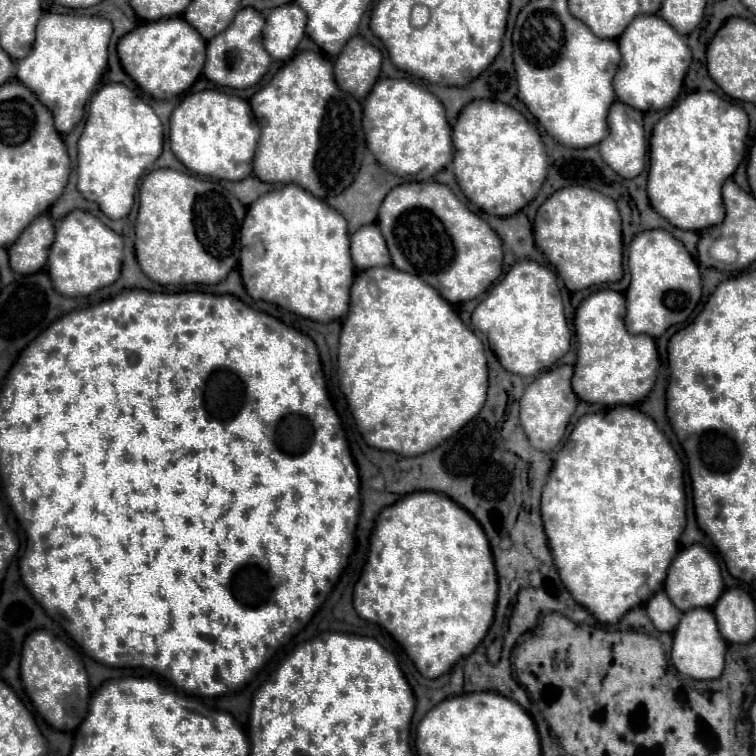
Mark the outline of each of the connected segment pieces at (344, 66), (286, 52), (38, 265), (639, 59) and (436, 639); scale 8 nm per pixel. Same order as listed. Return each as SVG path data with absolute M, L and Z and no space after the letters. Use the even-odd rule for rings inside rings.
M354 36L352 40L348 40L344 52L340 52L334 64L336 84L340 84L340 90L362 100L378 80L380 66L382 52L362 36Z
M284 4L270 12L264 28L264 48L276 60L288 60L304 36L306 12L298 4Z
M38 216L12 244L10 268L18 274L32 274L44 268L48 260L48 248L54 240L54 224L50 216Z
M638 16L618 38L622 60L614 76L616 98L636 110L664 110L668 108L680 88L692 62L686 40L660 16Z
M412 492L378 514L368 562L354 592L356 612L386 628L402 644L420 674L438 678L460 658L470 656L486 636L494 618L498 582L491 547L474 516L444 494Z

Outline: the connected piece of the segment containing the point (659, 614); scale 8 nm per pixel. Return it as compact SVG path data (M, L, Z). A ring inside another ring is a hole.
M662 590L650 598L650 602L646 604L646 612L648 612L652 624L660 632L674 632L676 624L680 622L680 616L682 616L682 612L668 600L668 596Z

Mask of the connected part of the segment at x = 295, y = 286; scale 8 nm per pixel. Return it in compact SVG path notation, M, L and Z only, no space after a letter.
M286 184L284 188L266 192L248 208L238 243L234 248L240 248L240 256L234 270L238 270L243 285L254 300L270 302L316 322L332 322L346 316L350 306L354 264L348 256L348 226L338 210L310 192L304 192L298 184Z

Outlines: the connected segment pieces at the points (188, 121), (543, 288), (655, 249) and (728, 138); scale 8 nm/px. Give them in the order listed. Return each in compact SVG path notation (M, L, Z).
M220 90L188 94L170 118L170 146L176 158L194 174L216 180L244 180L252 174L252 160L260 138L260 126L250 104Z
M532 260L516 262L490 294L472 312L472 324L482 332L498 356L500 364L514 374L534 376L556 364L570 348L570 330L566 324L560 290L552 270Z
M666 230L640 232L632 240L628 252L632 282L626 290L626 328L632 334L648 334L658 338L670 326L684 322L700 302L702 278L698 262L684 248L684 244Z
M692 92L688 94L682 102L678 102L666 116L662 116L658 120L658 124L654 126L652 130L652 136L650 136L650 174L648 174L648 198L650 198L650 204L652 208L664 216L672 226L676 228L682 228L682 230L694 230L694 232L700 232L700 230L706 230L710 226L716 226L724 220L724 202L722 202L722 186L724 182L736 172L738 164L742 162L744 158L744 152L746 152L746 140L748 136L748 114L744 112L742 106L734 104L734 102L728 102L724 98L720 98L716 92Z

